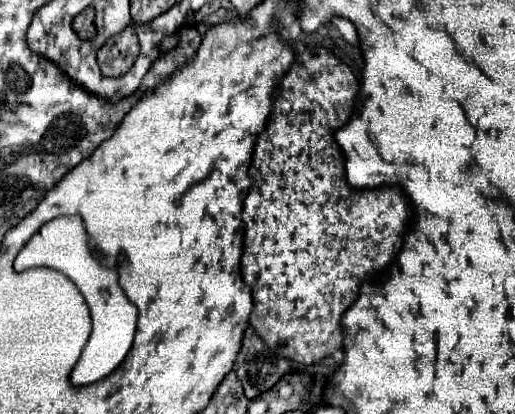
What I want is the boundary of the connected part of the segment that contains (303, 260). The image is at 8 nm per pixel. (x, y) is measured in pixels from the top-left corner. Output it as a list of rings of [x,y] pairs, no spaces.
[[[316,46],[316,48],[306,48],[304,52],[298,52],[288,74],[284,74],[284,78],[278,84],[276,96],[274,96],[274,106],[272,112],[268,116],[268,124],[264,128],[264,132],[260,136],[256,136],[256,148],[252,154],[252,164],[248,168],[248,174],[252,178],[252,188],[248,190],[248,198],[244,200],[244,208],[242,208],[242,220],[244,220],[244,252],[240,258],[240,270],[242,270],[242,278],[252,286],[252,294],[254,294],[254,310],[250,314],[250,326],[256,330],[256,334],[268,344],[268,348],[280,352],[280,356],[292,360],[292,362],[300,362],[300,364],[314,364],[318,360],[322,360],[324,356],[332,354],[334,350],[338,350],[342,346],[342,314],[352,306],[352,302],[358,298],[358,290],[362,286],[364,280],[372,280],[376,276],[376,272],[388,268],[390,260],[398,254],[400,246],[402,246],[402,236],[408,230],[408,222],[410,222],[410,204],[406,200],[406,196],[402,194],[400,188],[378,188],[378,190],[368,190],[368,206],[354,206],[360,198],[358,190],[352,190],[346,182],[344,176],[344,160],[342,160],[342,152],[340,146],[334,140],[334,132],[338,128],[342,128],[354,110],[354,98],[358,94],[358,80],[352,74],[352,70],[340,62],[330,50]]]

